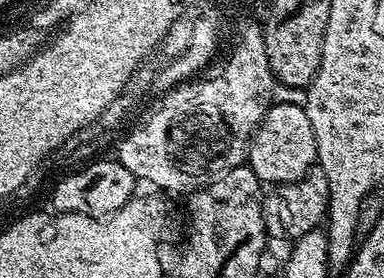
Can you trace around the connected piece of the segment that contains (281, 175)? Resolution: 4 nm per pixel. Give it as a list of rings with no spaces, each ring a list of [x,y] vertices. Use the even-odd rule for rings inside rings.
[[[277,101],[269,106],[252,135],[246,162],[265,183],[294,182],[303,177],[316,162],[314,128],[310,128],[310,116],[303,105],[295,106],[289,102]]]

